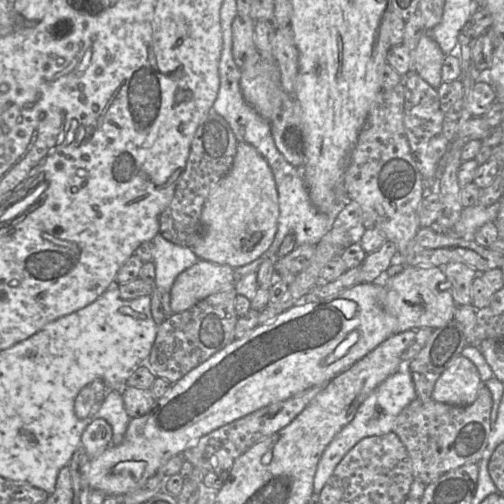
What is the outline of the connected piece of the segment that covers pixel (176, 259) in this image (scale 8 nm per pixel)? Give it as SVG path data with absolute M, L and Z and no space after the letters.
M159 232L151 240L154 244L154 287L161 293L165 319L175 313L171 310L171 288L177 276L199 261L190 247L176 245Z

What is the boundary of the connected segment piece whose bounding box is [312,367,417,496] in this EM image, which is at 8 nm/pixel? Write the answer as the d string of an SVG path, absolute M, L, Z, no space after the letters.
M406 367L401 368L379 384L361 403L351 422L334 437L324 450L314 476L312 496L321 493L336 466L359 441L367 437L390 433L398 415L416 398L412 377Z

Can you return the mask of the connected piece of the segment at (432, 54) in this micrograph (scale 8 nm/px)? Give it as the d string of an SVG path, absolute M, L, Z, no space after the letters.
M427 33L423 34L418 46L411 51L411 71L415 71L422 79L435 89L442 84L441 69L446 55L439 44Z

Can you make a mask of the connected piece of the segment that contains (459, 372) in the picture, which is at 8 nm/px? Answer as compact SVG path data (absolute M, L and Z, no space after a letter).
M460 355L437 379L432 399L453 406L468 406L476 400L483 384L476 366Z

